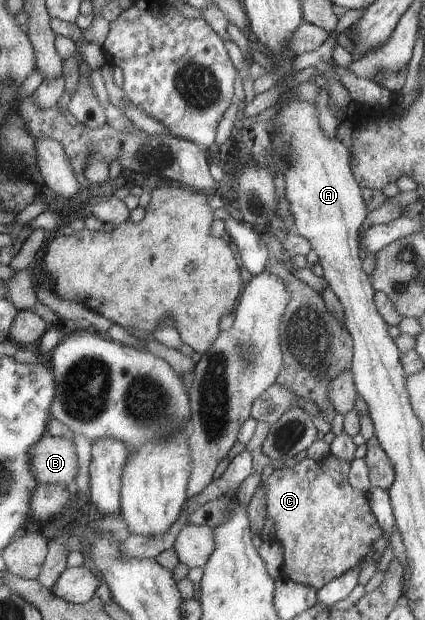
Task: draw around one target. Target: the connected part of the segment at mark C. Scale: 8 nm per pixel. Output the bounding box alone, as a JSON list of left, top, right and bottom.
[263,454,384,588]

